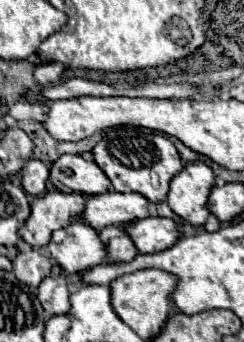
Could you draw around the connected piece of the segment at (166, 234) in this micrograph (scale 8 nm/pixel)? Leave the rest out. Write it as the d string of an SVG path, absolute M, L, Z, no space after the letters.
M147 217L141 221L133 221L125 227L125 231L133 237L139 253L165 251L183 237L177 221L165 217Z

